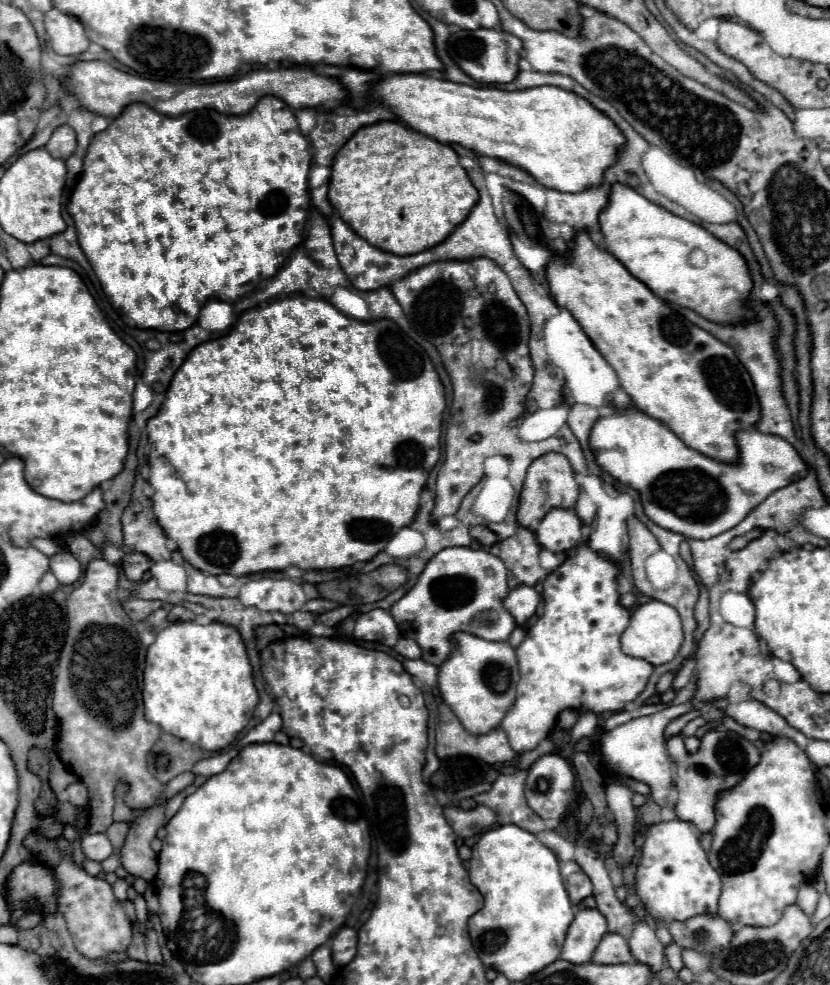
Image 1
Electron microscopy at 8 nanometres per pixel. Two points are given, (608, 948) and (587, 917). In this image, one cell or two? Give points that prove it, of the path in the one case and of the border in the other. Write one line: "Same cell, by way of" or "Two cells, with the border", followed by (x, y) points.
Two cells, with the border (591, 961), (593, 953), (596, 951), (597, 945), (602, 941), (602, 938), (609, 931)

